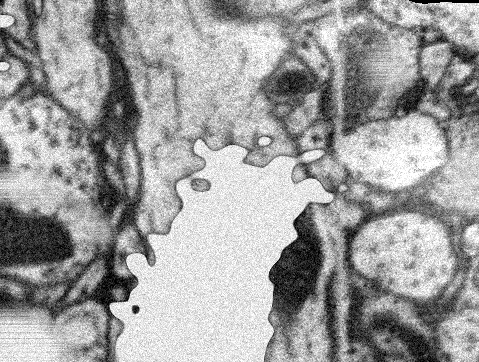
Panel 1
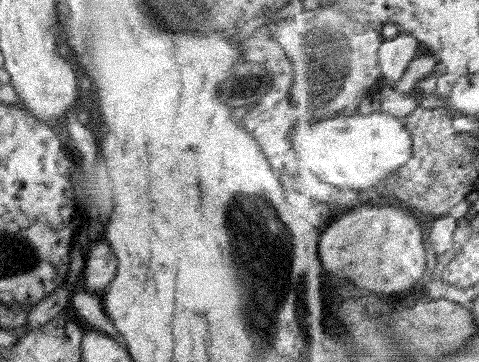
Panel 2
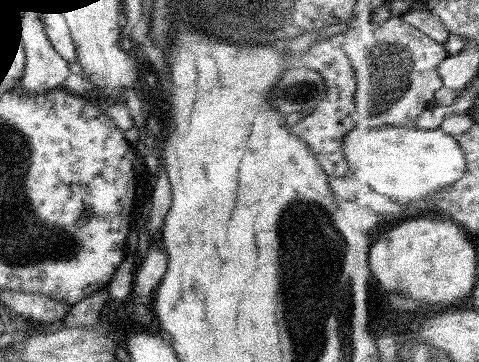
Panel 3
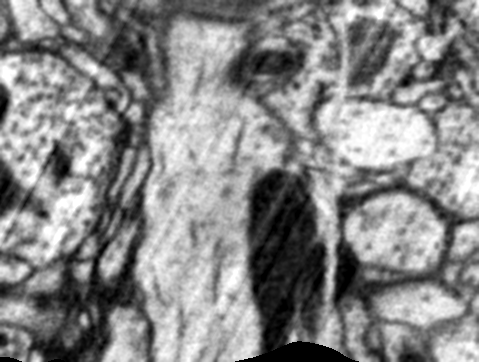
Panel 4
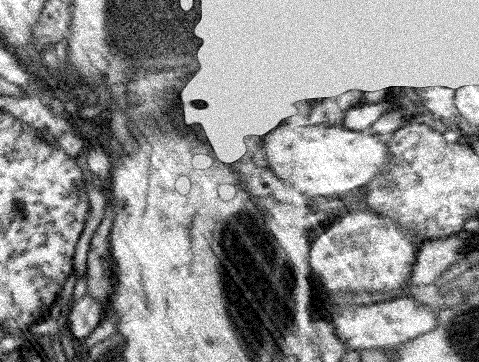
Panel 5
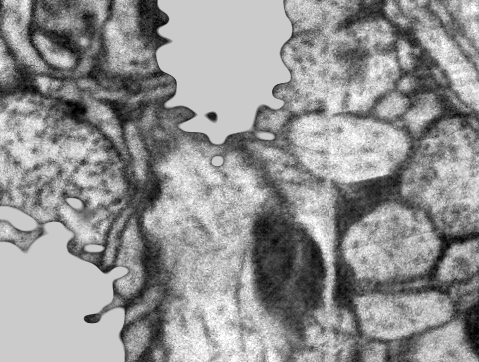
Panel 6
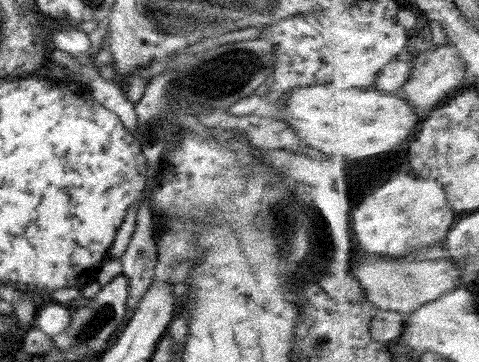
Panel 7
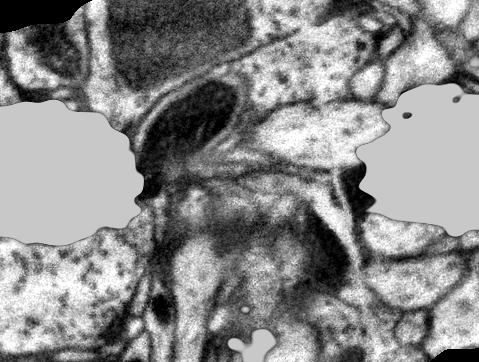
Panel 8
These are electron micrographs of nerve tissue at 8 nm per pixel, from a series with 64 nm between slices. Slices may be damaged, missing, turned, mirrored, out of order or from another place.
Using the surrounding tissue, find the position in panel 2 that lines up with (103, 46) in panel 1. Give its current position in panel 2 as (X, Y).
(64, 57)

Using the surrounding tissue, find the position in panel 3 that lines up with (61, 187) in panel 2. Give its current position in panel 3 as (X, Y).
(116, 179)

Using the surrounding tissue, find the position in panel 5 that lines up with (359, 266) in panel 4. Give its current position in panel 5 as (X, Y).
(330, 293)

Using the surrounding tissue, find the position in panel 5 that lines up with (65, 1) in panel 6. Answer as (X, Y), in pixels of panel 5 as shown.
(28, 22)

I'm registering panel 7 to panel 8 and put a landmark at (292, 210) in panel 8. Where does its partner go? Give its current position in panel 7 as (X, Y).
(288, 187)

